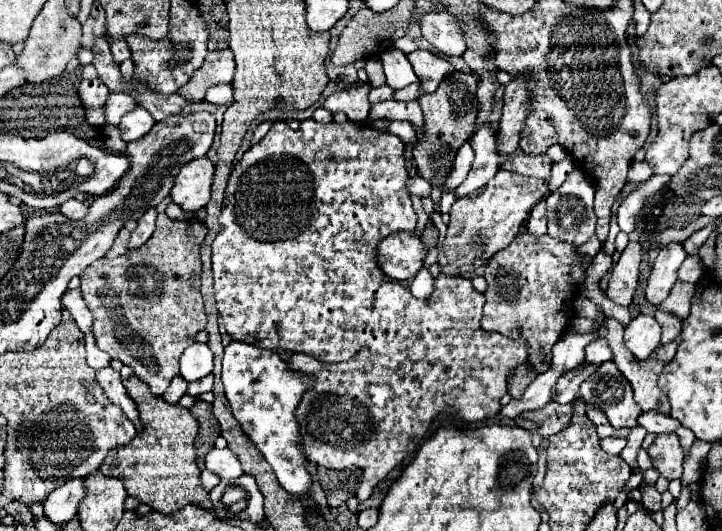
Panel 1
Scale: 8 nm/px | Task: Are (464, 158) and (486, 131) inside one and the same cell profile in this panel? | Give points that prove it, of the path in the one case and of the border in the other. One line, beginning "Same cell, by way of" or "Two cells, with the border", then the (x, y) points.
Two cells, with the border (454, 191), (465, 181), (473, 166), (474, 151), (469, 140)

